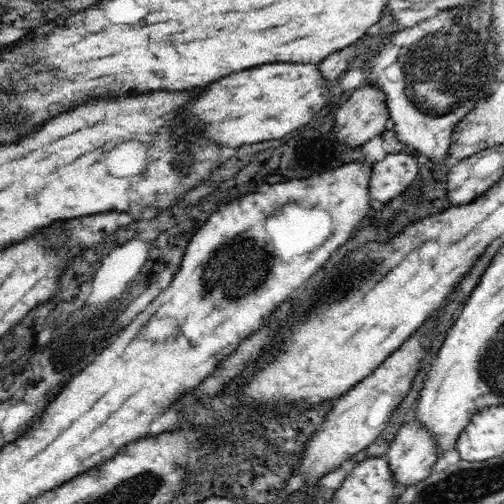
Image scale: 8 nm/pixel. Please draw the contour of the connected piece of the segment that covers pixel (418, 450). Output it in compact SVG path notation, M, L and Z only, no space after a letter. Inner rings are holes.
M417 418L402 424L398 428L398 432L391 439L386 453L394 480L398 482L400 488L419 483L420 480L427 479L430 476L430 473L433 472L432 466L438 459L435 444L433 434L427 428L424 428Z

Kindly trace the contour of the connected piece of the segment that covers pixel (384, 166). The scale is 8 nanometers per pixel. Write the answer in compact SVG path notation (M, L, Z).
M404 151L388 153L383 160L372 164L370 174L370 198L374 204L382 204L396 199L406 192L418 176L418 161L414 155Z

